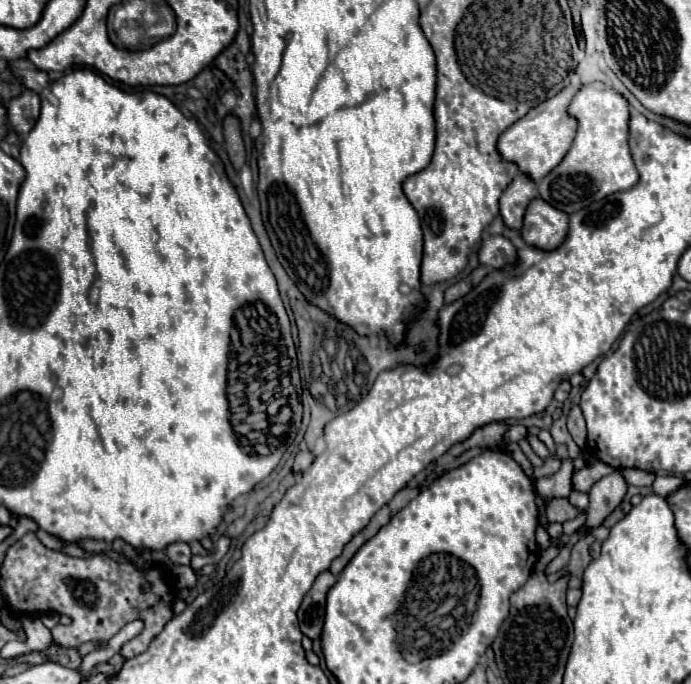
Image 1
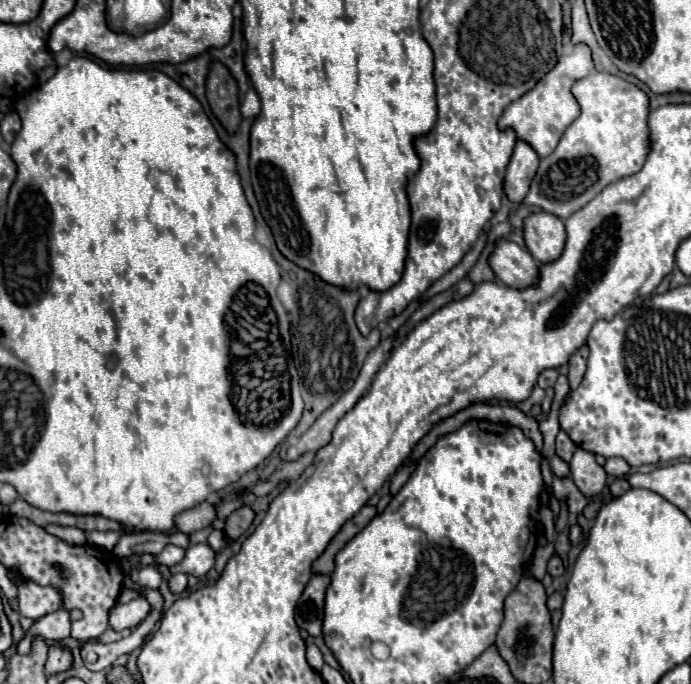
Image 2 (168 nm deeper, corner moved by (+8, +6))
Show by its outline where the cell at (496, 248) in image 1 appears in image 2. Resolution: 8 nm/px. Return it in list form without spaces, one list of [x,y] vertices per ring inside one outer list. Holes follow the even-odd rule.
[[[507,240],[497,242],[489,264],[495,276],[509,288],[529,288],[537,284],[537,276],[541,270],[537,260],[533,260],[533,256],[527,250]]]

